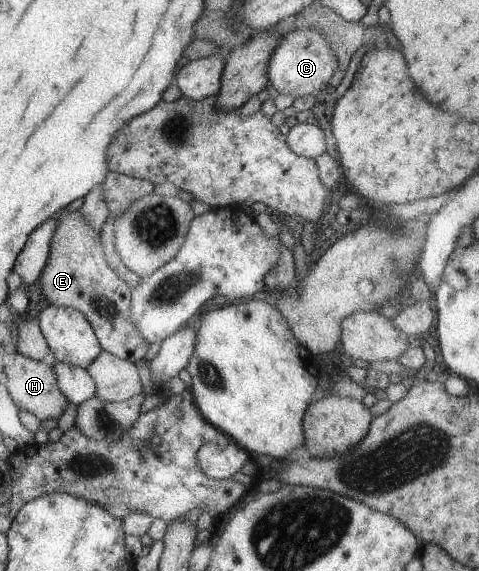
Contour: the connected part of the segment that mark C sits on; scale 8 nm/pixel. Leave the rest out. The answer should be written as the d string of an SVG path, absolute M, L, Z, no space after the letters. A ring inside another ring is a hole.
M304 27L281 38L280 46L273 51L268 64L268 80L280 94L291 95L294 99L306 97L325 88L337 65L331 43L327 43L317 31Z

